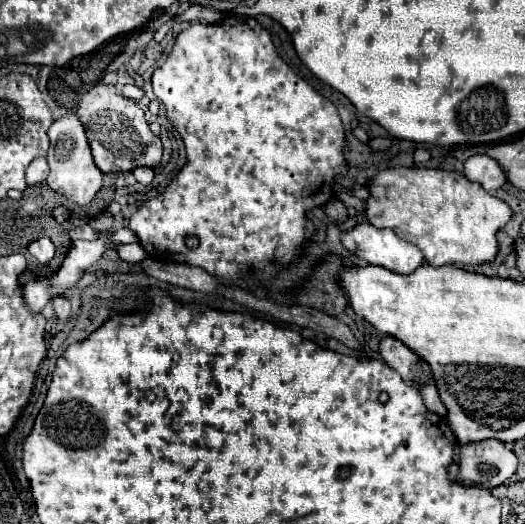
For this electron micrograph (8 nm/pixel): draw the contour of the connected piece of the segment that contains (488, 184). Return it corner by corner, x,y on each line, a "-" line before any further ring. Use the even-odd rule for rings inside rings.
473,155
465,161
463,165
463,173
467,179
471,179
473,183
479,183
485,191
493,193
497,191
503,183
505,183
505,175
503,169
499,167
499,163
487,155

